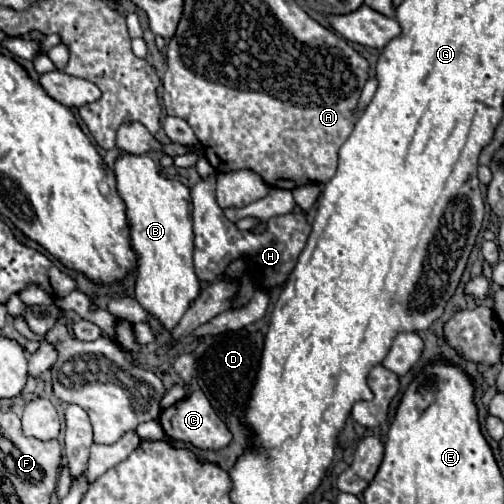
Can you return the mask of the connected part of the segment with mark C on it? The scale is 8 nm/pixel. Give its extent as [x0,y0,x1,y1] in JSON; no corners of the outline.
[161,390,231,450]

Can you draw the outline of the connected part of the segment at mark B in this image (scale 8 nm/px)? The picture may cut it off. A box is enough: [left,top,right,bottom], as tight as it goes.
[115,156,199,330]

